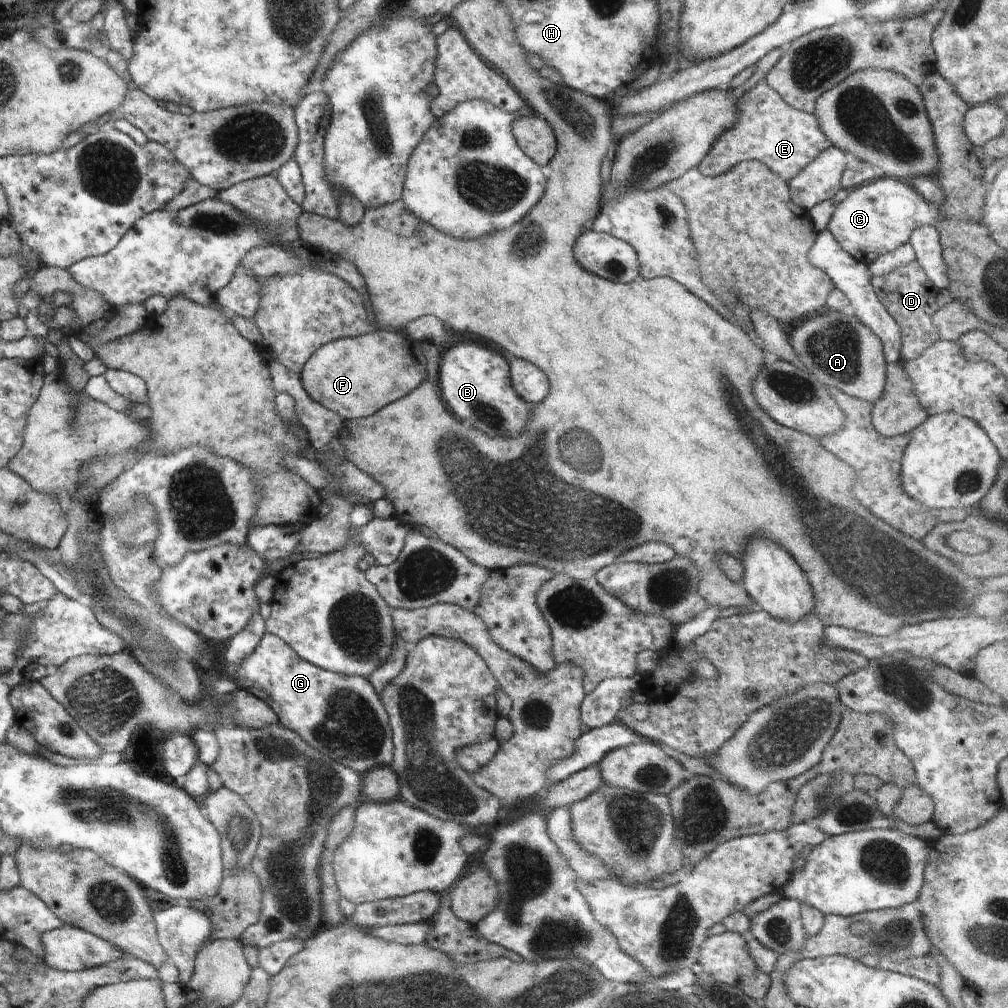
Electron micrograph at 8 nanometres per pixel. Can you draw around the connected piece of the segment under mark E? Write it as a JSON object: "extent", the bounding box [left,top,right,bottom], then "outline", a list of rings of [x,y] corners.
{"extent":[697,81,833,185],"outline":[[[764,81],[743,94],[737,102],[736,120],[712,143],[708,154],[697,166],[705,177],[719,177],[742,161],[763,162],[787,185],[820,153],[833,146],[813,114],[790,106]]]}

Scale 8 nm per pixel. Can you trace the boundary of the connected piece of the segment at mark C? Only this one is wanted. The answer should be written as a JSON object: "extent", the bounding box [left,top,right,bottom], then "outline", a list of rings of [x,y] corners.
{"extent":[826,177,939,266],"outline":[[[881,177],[860,185],[838,203],[826,229],[844,252],[868,266],[879,256],[908,243],[917,228],[926,225],[934,227],[939,218],[937,208],[925,201],[908,182]]]}

